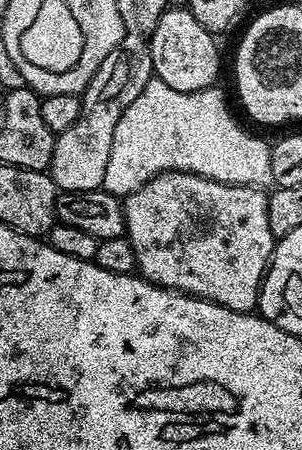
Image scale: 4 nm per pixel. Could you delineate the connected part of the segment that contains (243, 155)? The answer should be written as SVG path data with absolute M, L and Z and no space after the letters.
M152 77L117 121L102 189L126 196L170 170L188 170L225 184L263 188L271 182L271 146L239 127L219 88L177 92L177 88Z

